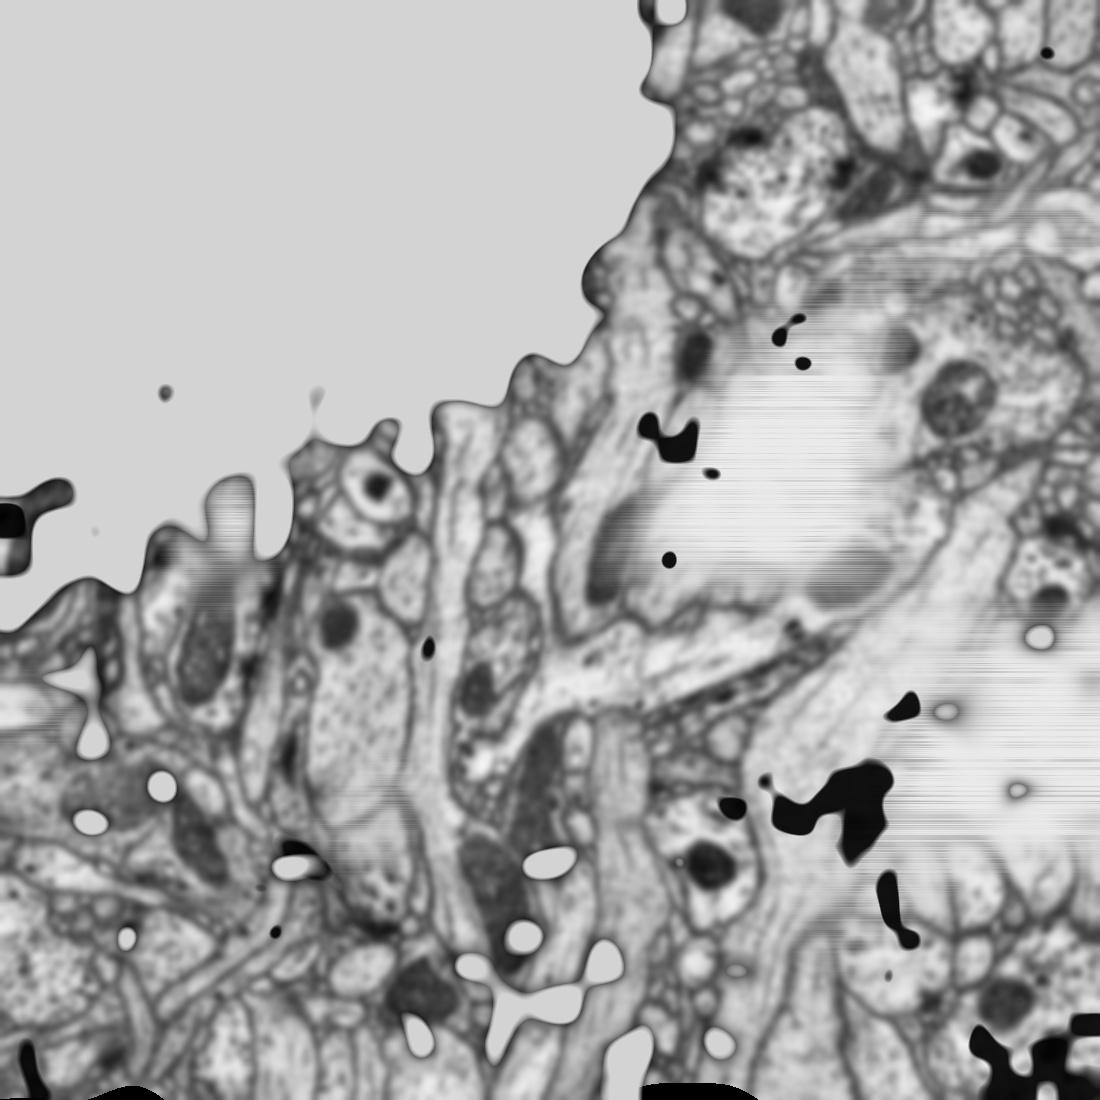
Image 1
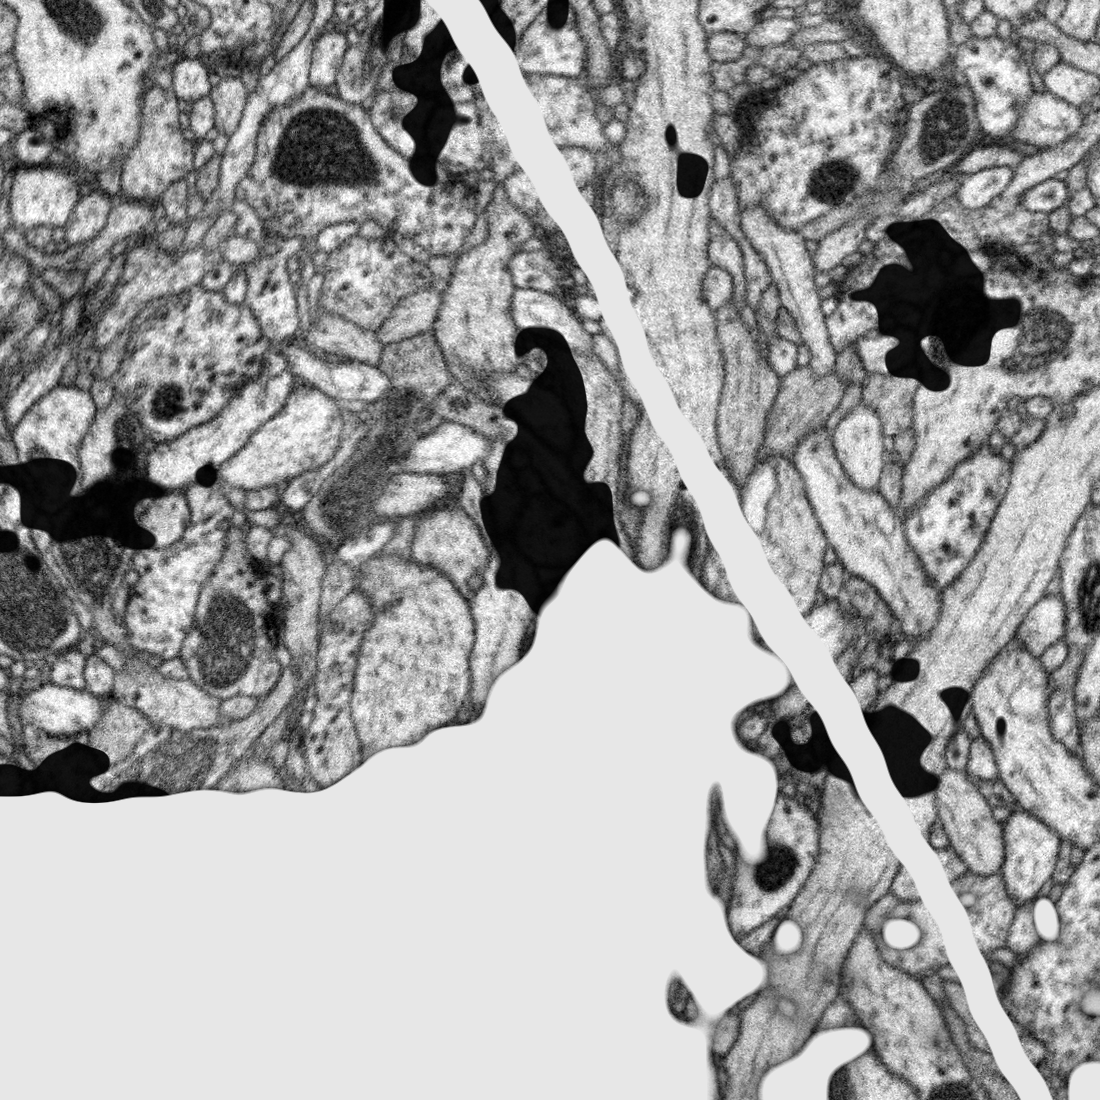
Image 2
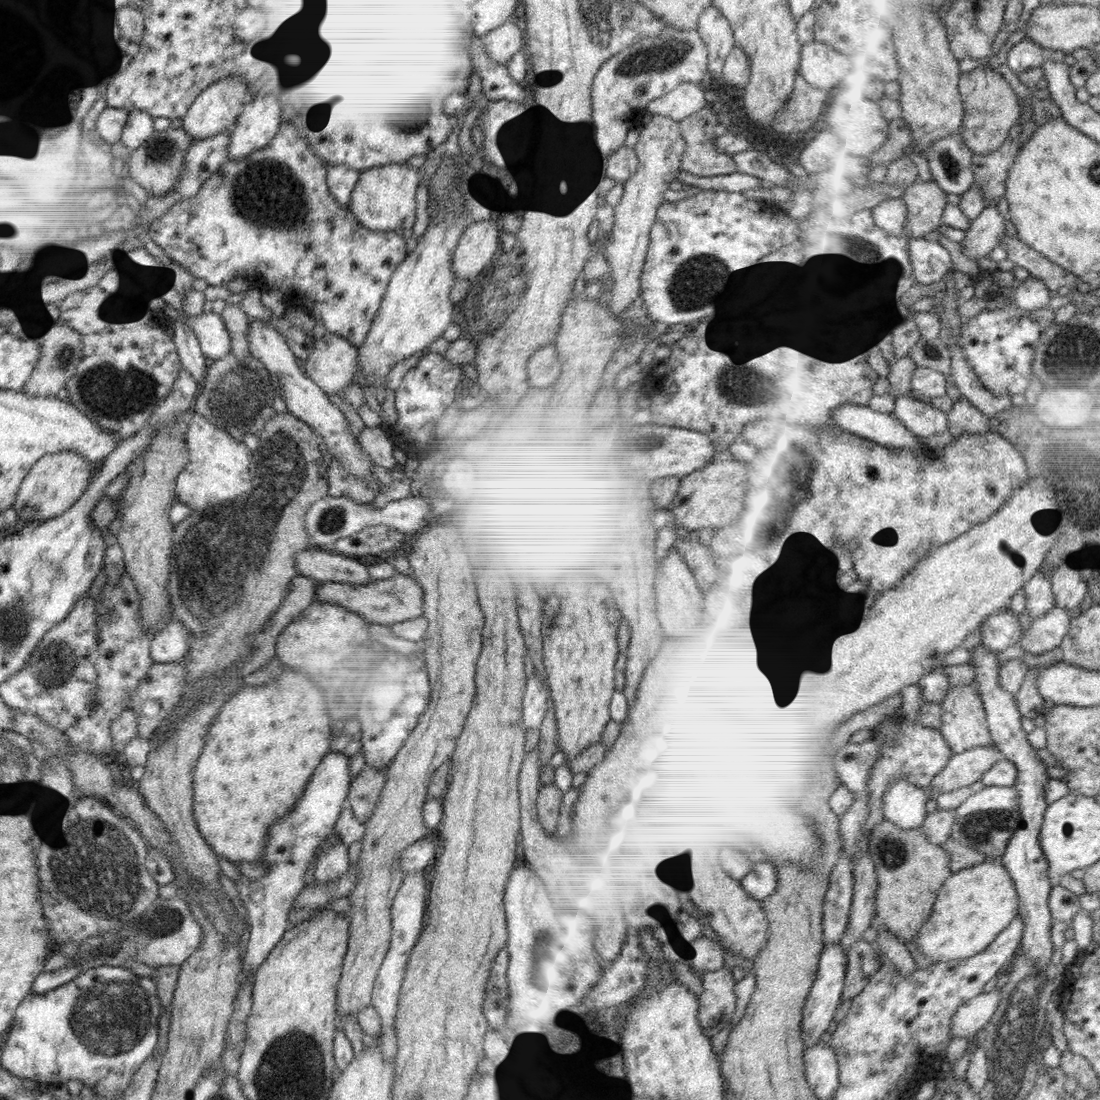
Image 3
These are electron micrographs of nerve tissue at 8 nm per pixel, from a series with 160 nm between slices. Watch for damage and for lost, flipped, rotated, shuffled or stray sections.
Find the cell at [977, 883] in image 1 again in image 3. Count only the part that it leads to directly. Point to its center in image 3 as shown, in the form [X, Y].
[825, 995]

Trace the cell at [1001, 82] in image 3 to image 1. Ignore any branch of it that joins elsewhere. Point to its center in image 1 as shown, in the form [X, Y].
[1073, 2]

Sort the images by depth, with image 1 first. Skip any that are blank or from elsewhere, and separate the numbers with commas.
1, 2, 3

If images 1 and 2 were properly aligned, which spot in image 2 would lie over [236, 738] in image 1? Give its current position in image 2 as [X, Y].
[273, 698]

